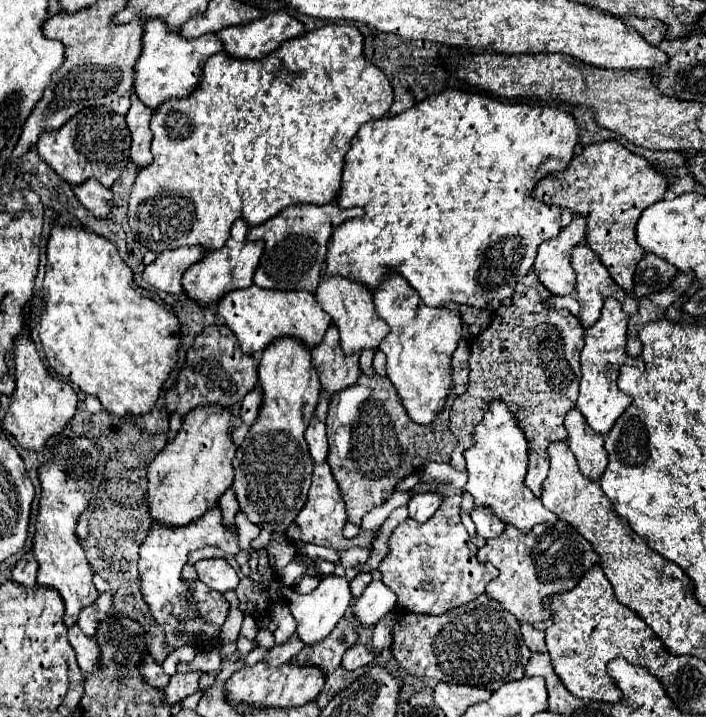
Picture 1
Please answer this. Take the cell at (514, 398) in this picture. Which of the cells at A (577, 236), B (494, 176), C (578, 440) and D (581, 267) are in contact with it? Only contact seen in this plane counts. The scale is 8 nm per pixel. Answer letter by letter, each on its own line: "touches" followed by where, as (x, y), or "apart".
A: touches (540, 283)
B: touches (518, 281)
C: touches (565, 416)
D: touches (580, 323)

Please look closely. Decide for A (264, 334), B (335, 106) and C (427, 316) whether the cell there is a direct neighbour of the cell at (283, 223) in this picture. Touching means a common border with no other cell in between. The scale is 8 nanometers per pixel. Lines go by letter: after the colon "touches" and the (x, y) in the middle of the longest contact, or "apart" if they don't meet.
A: touches (282, 290)
B: touches (292, 205)
C: apart

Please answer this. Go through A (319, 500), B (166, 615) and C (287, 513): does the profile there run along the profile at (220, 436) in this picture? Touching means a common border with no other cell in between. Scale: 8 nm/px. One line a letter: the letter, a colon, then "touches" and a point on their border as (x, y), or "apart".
A: apart
B: touches (187, 524)
C: touches (232, 466)

